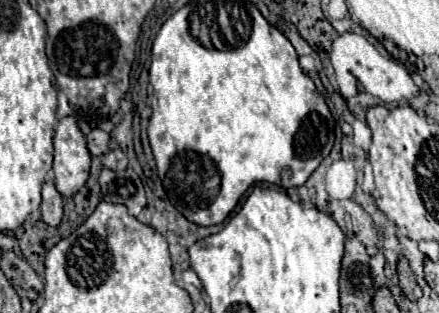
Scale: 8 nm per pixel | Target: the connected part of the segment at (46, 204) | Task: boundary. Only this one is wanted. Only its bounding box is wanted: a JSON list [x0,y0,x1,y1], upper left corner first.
[41,182,63,226]

